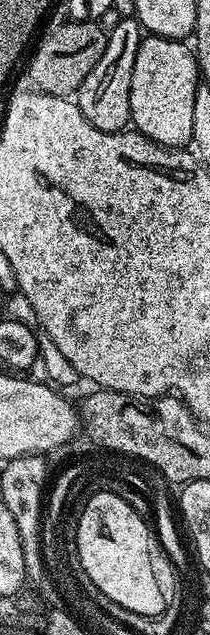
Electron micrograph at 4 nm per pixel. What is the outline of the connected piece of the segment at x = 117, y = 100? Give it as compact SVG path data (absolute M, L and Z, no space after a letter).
M136 20L121 21L107 33L107 47L95 63L91 75L82 83L75 100L83 115L99 131L122 132L130 124L129 96L131 95L131 73L135 67L135 55L143 40L143 30Z

